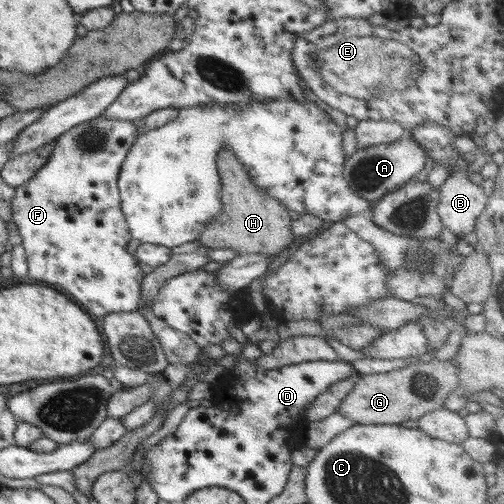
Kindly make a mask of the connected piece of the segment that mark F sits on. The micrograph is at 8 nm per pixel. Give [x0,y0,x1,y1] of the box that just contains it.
[11,116,144,318]

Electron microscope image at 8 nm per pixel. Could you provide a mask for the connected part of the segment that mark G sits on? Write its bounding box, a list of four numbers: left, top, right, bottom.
[338,360,459,425]

